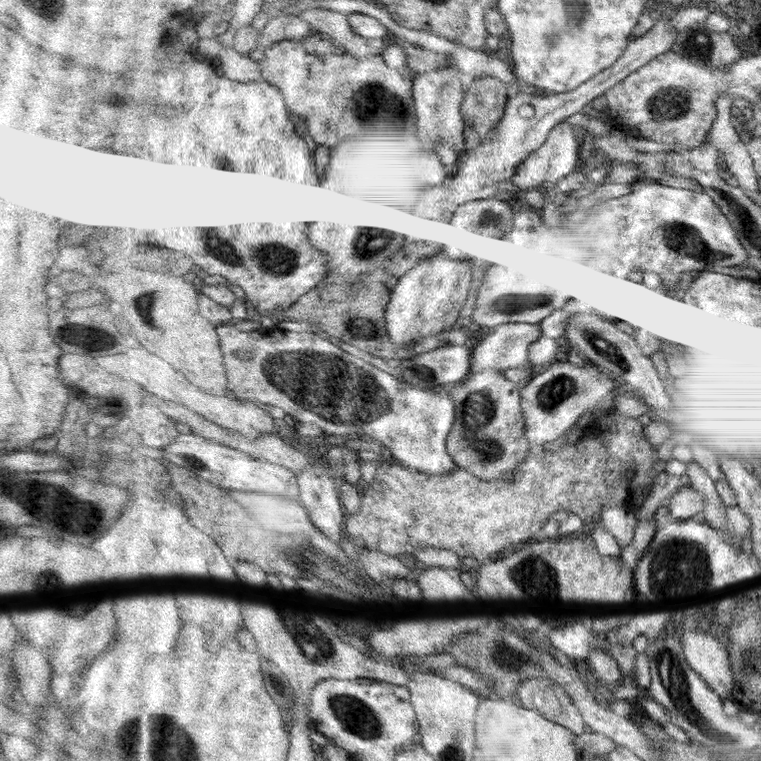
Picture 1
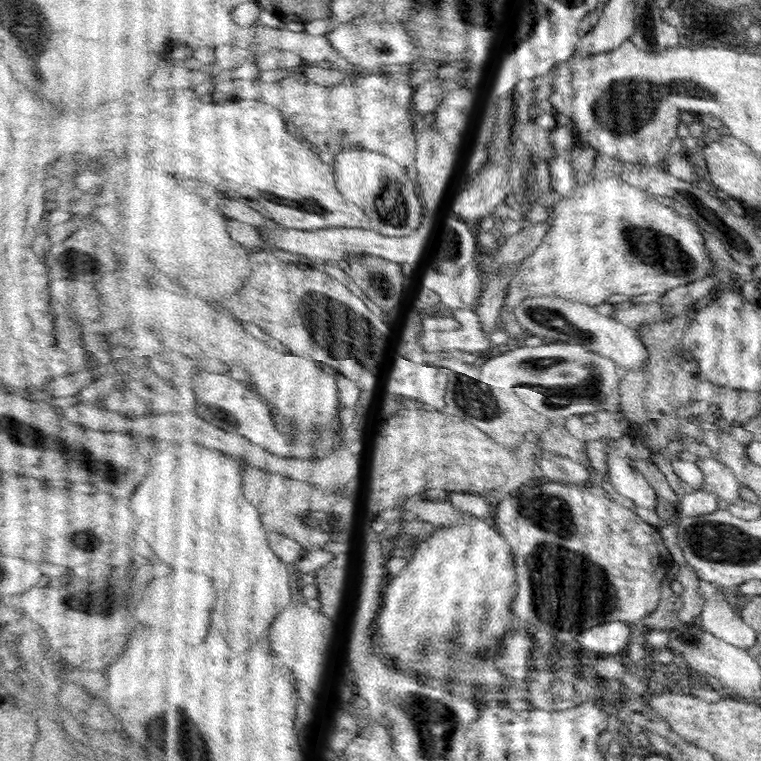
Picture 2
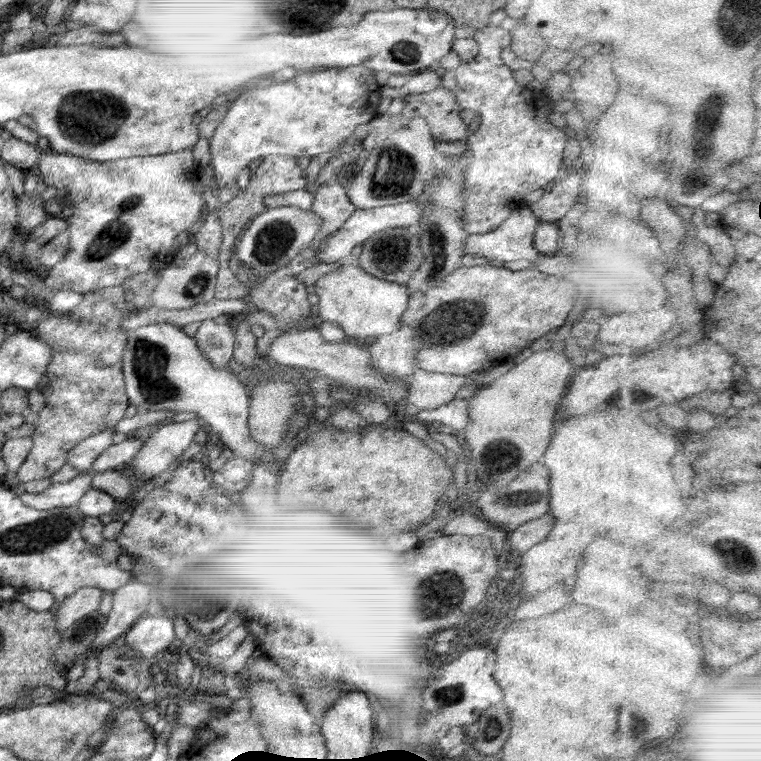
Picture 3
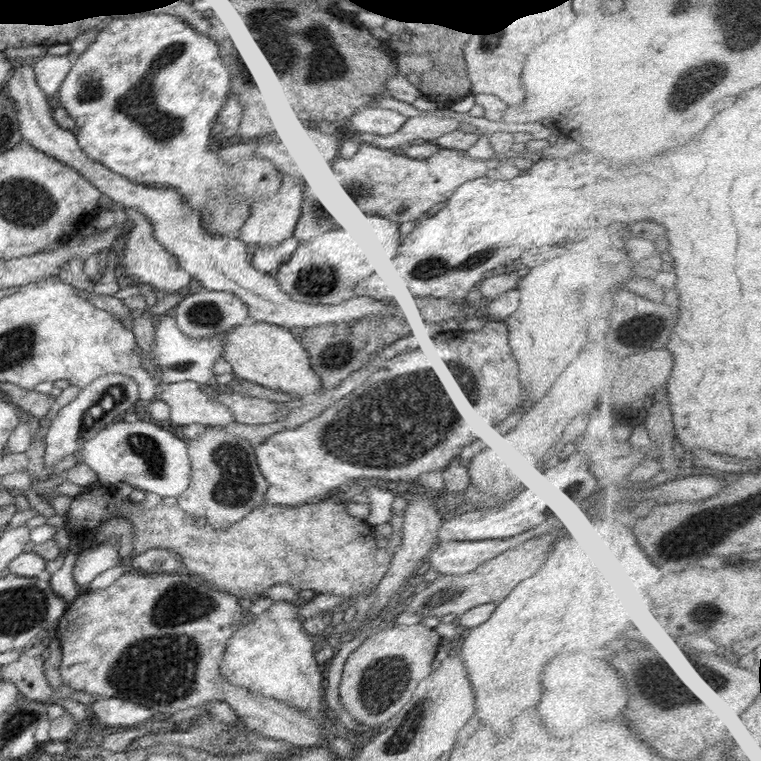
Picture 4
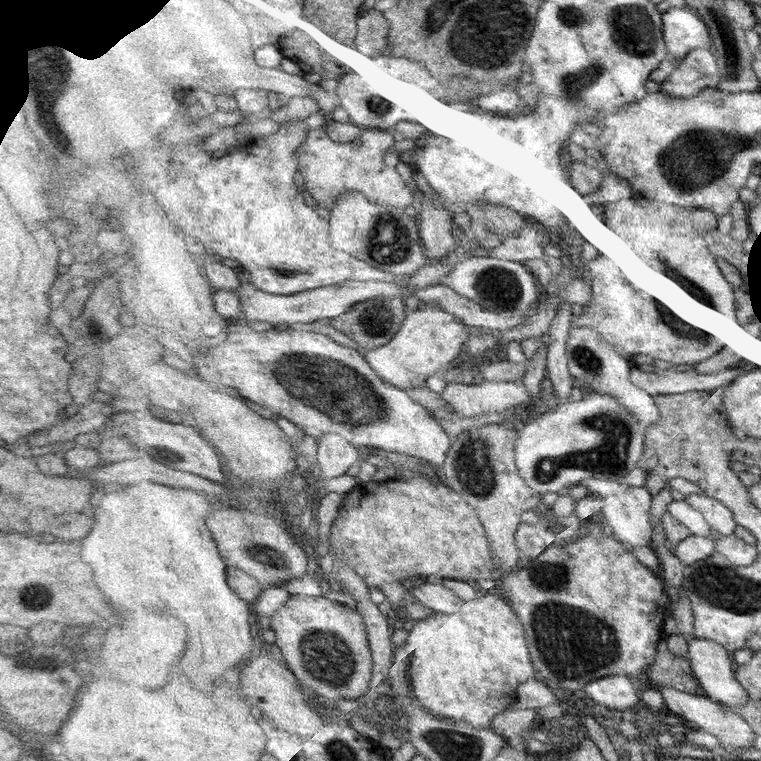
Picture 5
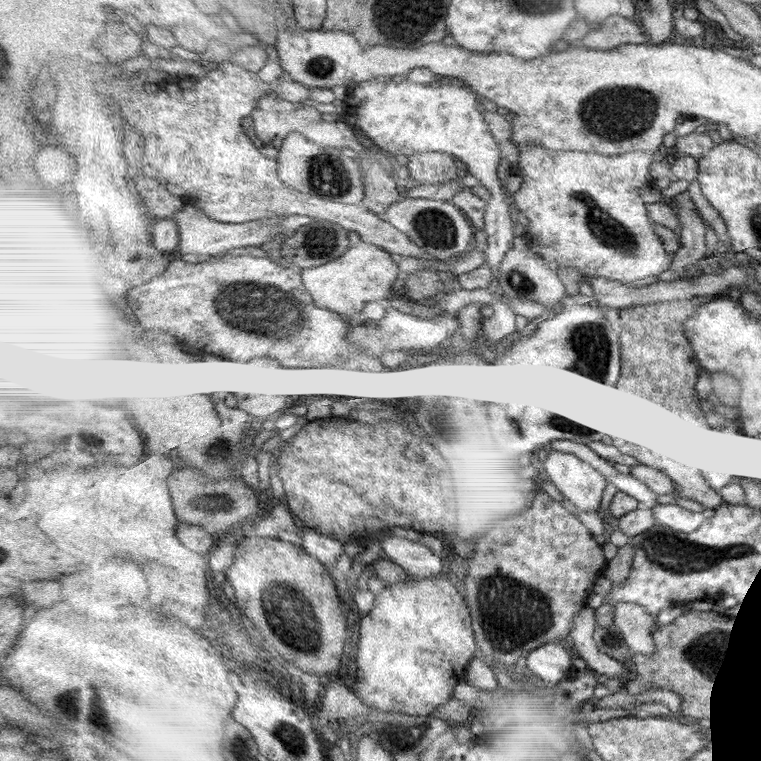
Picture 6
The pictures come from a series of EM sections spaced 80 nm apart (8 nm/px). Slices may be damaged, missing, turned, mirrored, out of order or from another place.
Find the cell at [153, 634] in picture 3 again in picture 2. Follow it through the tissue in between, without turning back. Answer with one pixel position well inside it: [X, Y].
[608, 639]

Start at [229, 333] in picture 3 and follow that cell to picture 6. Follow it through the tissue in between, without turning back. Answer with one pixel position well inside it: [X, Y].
[402, 119]

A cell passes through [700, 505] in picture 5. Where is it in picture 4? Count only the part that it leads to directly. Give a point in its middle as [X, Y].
[13, 541]

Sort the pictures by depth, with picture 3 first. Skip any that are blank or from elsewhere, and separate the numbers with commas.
3, 6, 5, 2, 4, 1

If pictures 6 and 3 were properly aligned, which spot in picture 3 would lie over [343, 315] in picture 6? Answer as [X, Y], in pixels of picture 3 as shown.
[361, 335]

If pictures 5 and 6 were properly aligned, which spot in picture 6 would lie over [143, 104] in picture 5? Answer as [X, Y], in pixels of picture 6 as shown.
[73, 15]

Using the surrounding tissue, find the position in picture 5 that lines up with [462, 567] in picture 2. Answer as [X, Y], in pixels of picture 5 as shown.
[473, 627]

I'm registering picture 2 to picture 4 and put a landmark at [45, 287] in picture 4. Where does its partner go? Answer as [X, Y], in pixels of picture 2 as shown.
[611, 194]

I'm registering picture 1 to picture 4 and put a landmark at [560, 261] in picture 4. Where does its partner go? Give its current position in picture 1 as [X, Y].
[156, 268]

